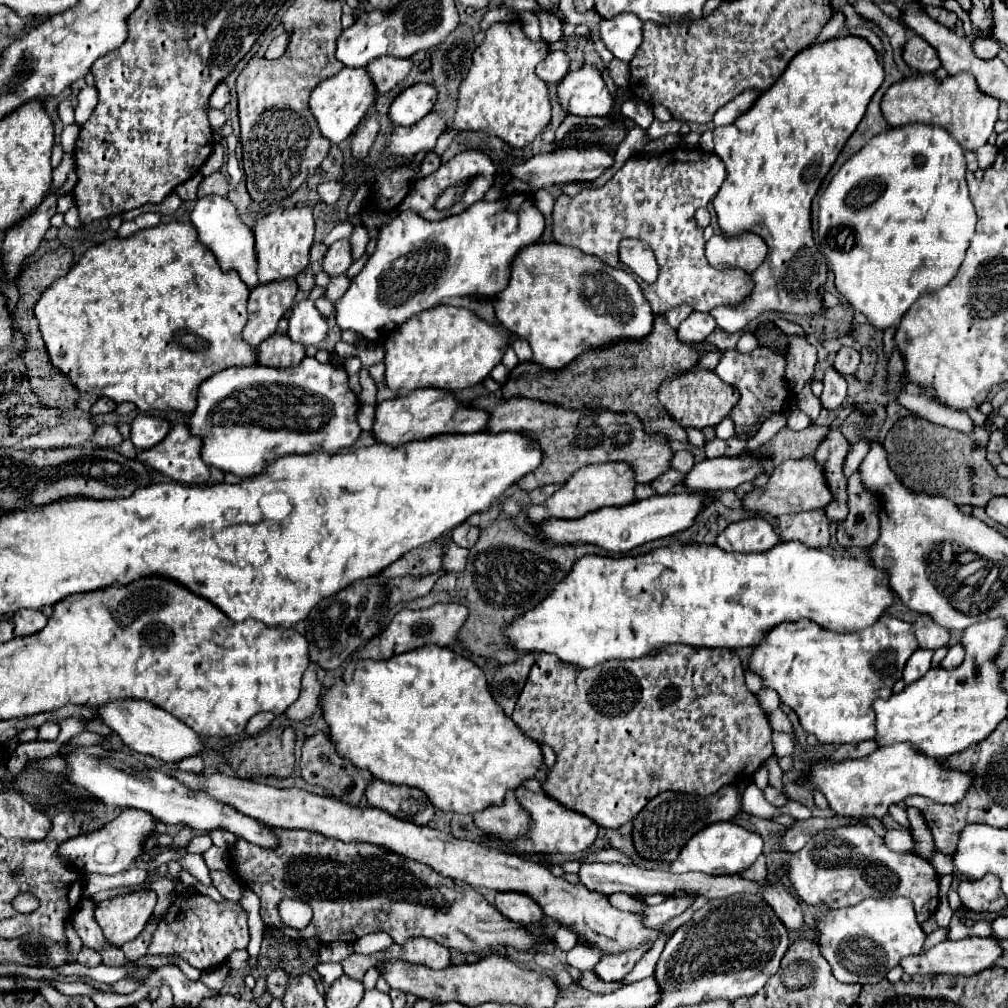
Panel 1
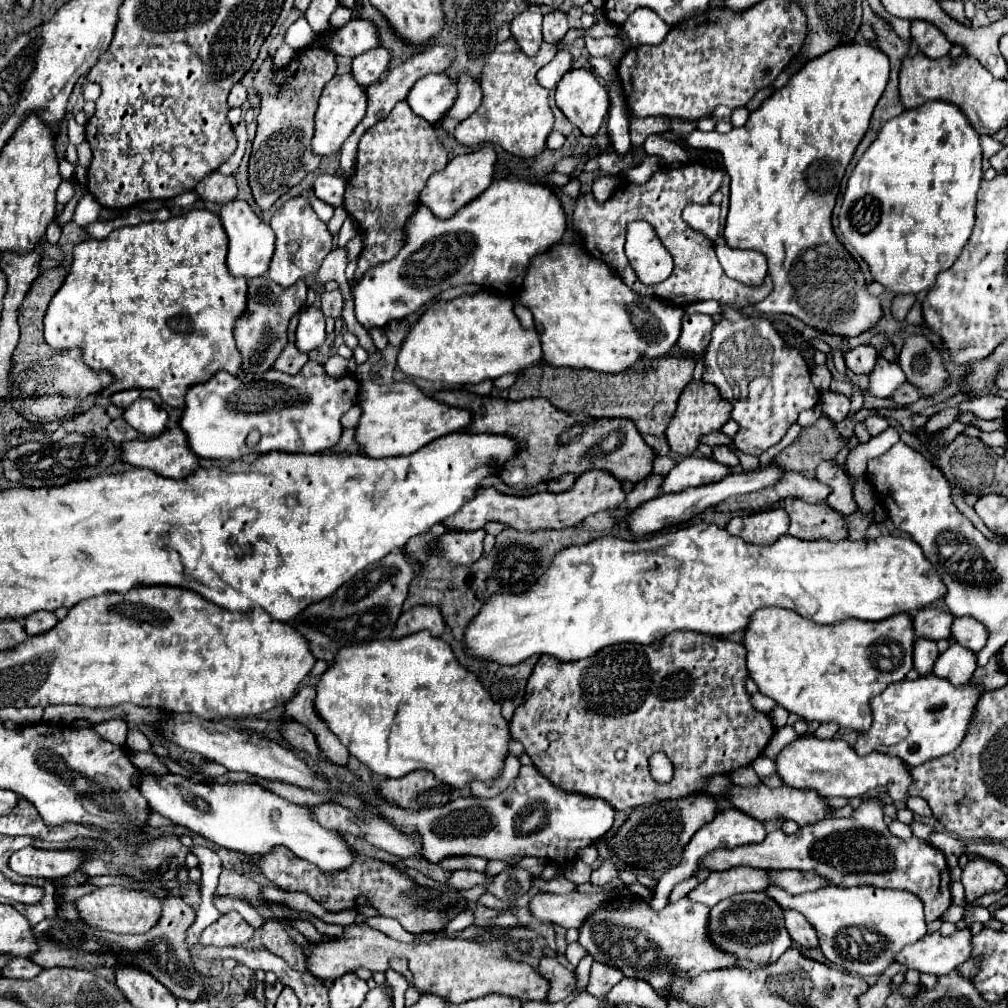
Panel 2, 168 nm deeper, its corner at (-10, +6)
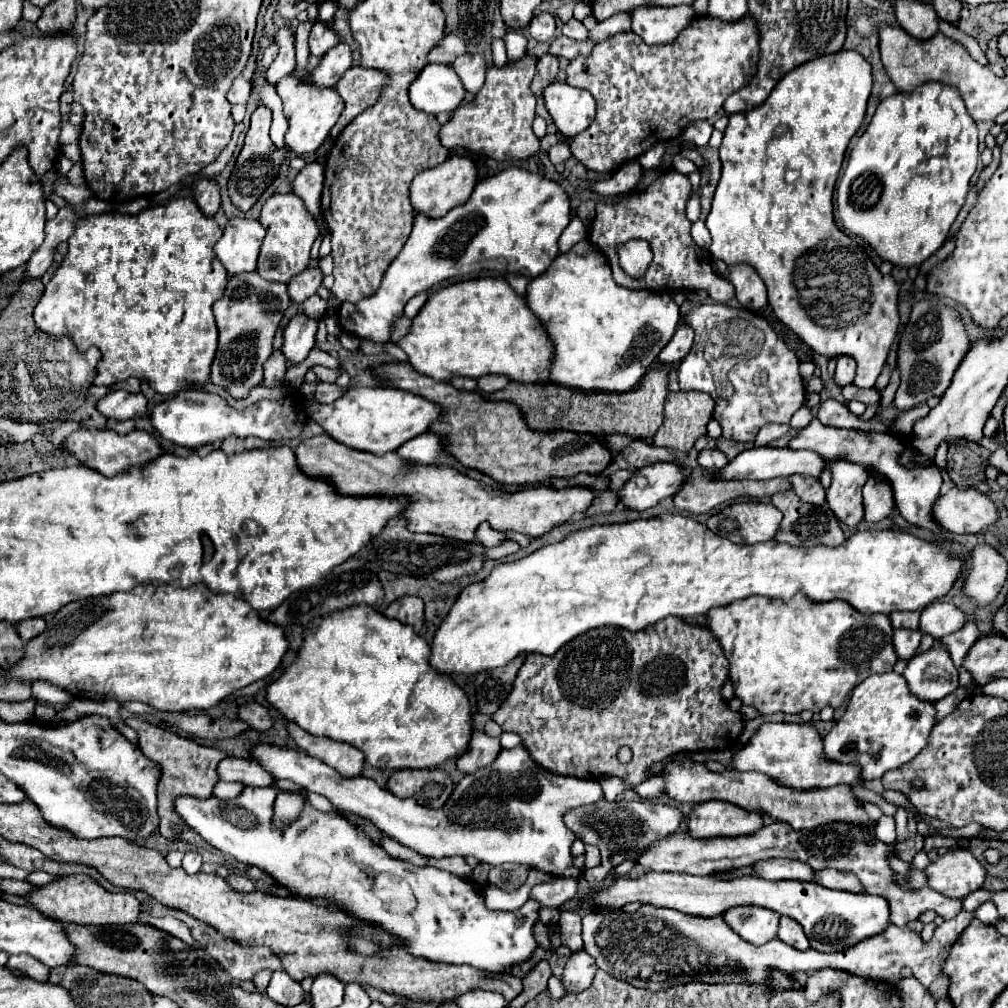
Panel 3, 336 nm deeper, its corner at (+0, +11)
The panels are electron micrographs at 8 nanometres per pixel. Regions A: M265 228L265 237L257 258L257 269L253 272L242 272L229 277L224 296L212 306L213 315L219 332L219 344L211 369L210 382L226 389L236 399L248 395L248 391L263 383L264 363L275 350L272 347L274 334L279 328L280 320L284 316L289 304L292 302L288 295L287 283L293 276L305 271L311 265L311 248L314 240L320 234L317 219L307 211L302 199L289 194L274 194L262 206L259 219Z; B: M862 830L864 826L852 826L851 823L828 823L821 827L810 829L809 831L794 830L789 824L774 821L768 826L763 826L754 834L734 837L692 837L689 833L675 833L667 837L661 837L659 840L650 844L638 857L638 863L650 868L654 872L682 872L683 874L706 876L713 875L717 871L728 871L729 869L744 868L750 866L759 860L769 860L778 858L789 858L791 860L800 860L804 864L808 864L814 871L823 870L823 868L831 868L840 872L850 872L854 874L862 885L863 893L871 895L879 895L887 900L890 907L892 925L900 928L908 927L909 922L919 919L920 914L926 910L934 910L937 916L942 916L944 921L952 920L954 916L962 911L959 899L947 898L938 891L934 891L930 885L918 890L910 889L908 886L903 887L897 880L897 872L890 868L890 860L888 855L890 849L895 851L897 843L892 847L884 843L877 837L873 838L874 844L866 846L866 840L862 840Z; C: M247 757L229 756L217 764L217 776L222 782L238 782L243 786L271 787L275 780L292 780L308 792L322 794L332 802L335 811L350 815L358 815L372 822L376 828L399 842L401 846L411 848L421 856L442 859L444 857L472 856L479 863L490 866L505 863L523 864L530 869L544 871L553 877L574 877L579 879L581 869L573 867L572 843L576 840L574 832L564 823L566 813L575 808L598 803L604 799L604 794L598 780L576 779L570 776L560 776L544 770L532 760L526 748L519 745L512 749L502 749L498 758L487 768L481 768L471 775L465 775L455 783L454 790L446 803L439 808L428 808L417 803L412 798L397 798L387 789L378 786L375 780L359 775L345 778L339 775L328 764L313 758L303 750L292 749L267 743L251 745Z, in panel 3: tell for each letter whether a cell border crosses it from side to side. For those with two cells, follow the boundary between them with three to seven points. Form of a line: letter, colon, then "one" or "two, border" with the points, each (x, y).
A: two, border (254, 271), (265, 279), (286, 283)
B: one
C: two, border (247, 756), (264, 768), (275, 779)

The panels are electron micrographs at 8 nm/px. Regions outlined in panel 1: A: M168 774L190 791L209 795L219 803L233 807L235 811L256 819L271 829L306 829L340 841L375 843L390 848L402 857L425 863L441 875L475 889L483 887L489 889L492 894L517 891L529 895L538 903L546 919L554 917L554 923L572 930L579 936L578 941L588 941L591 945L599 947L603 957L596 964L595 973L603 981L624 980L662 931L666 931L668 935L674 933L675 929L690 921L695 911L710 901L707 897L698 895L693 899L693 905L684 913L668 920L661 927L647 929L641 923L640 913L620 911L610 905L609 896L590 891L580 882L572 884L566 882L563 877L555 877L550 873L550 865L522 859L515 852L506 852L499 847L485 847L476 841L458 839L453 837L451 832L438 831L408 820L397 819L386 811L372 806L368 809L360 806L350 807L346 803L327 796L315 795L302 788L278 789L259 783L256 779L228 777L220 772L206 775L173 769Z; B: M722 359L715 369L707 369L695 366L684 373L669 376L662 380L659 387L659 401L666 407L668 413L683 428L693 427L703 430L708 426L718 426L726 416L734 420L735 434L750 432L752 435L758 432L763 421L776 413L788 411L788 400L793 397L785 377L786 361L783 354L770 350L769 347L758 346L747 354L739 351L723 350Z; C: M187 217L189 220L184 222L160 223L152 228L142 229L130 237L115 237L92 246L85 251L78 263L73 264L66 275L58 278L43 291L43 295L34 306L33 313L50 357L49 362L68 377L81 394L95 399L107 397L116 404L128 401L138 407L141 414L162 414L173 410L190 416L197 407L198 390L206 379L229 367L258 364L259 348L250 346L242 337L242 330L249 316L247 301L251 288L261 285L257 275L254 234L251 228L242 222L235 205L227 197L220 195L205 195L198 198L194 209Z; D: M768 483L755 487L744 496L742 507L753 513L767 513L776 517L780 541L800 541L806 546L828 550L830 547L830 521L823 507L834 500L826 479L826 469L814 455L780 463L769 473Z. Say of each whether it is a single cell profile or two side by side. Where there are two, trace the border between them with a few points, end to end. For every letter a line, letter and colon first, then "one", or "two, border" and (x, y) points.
A: two, border (650, 944), (644, 941), (634, 947), (627, 947), (624, 950), (610, 951), (603, 954)
B: two, border (714, 370), (724, 382), (727, 382), (738, 391), (738, 399), (731, 408), (729, 415)
C: two, border (189, 220), (219, 265), (223, 269), (232, 268), (250, 288)
D: two, border (822, 508), (782, 514), (777, 518)

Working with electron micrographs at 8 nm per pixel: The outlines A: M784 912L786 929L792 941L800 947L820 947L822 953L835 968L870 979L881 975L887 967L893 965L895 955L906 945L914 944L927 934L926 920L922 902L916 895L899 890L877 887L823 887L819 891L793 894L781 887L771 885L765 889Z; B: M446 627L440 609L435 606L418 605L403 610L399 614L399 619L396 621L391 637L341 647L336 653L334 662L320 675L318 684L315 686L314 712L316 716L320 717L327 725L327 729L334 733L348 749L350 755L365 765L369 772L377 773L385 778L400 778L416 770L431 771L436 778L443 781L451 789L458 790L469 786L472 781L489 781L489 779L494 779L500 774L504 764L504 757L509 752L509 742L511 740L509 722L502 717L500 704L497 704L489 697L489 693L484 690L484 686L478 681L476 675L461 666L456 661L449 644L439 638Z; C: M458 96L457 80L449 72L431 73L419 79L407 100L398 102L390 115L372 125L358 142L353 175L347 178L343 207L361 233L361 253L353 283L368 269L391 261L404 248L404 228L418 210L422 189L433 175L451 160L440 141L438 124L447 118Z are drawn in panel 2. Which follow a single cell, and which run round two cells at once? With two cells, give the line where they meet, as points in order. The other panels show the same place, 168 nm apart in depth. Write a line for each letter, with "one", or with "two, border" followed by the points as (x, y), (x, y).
A: two, border (784, 912), (787, 909), (796, 910), (815, 931), (819, 944)
B: two, border (391, 637), (397, 638), (422, 629), (438, 637)
C: two, border (407, 100), (406, 102), (413, 112), (432, 125), (437, 126)

